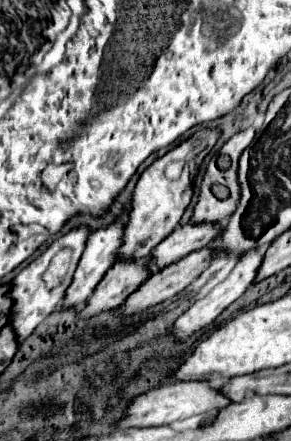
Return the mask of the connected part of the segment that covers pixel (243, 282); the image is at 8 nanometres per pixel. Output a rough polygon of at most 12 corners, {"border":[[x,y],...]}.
{"border":[[264,248],[240,262],[174,322],[184,342],[252,286]]}

